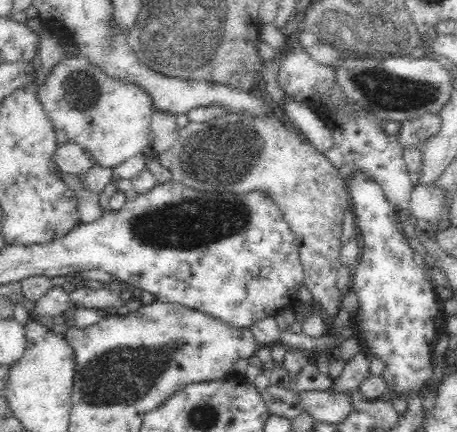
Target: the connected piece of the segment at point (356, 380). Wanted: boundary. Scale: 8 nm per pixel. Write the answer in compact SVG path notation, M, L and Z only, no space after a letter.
M364 350L351 356L351 359L345 362L343 371L335 379L330 389L340 391L344 394L351 394L353 391L358 390L360 383L371 375L370 359L371 356Z

